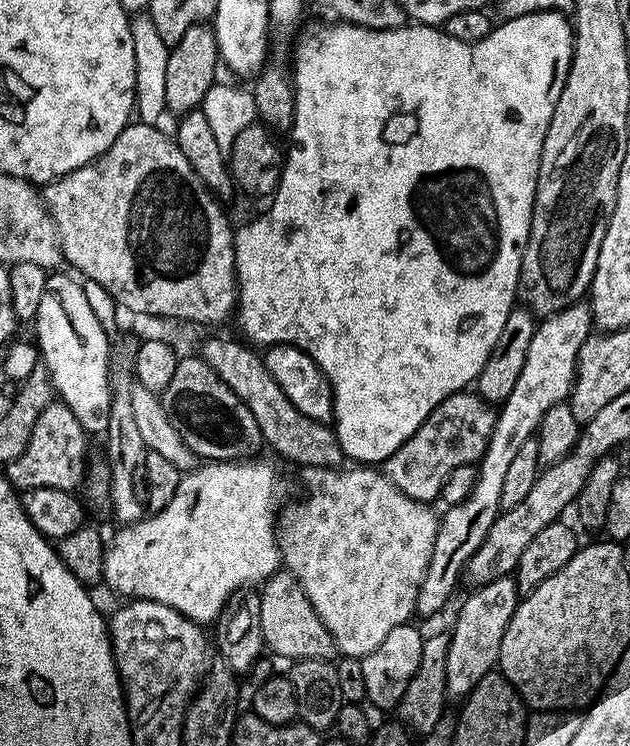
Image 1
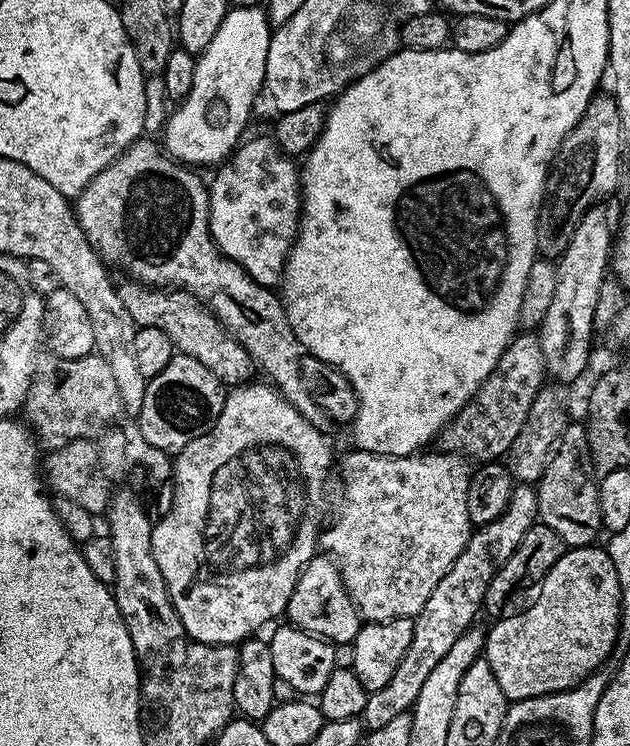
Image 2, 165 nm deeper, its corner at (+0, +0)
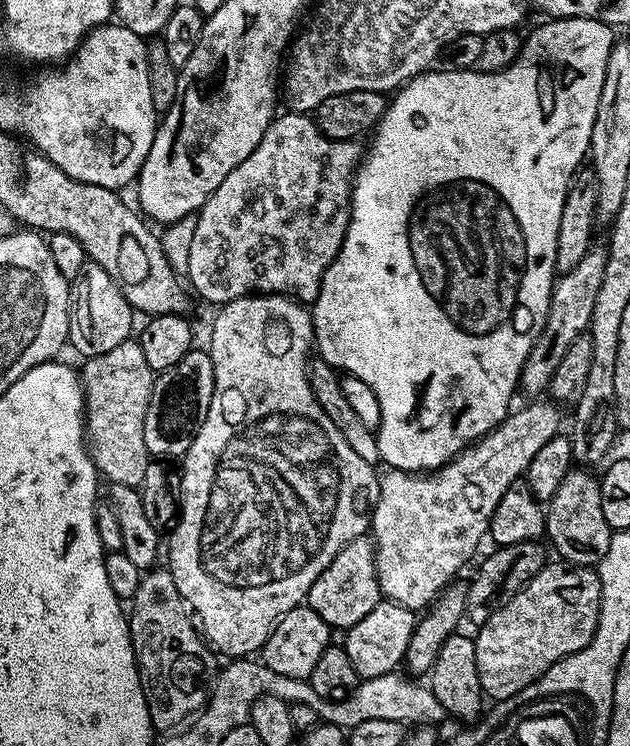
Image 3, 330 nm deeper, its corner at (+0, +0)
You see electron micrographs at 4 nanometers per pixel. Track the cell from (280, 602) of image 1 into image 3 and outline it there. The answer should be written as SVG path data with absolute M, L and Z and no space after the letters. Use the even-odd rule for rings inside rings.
M367 535L354 538L346 546L342 546L342 550L338 550L334 562L330 562L330 566L326 566L322 574L318 574L314 586L310 586L306 601L308 607L312 608L329 628L345 629L353 628L355 624L362 622L362 618L366 618L366 614L370 614L370 610L374 610L374 606L381 602L382 593L376 573L376 545Z

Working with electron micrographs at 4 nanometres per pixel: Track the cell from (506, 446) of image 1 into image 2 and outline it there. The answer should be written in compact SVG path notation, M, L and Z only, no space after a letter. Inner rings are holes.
M597 206L588 211L588 215L580 223L578 230L574 230L567 250L559 257L558 271L560 281L558 282L558 290L554 292L550 310L546 310L546 318L538 329L540 344L544 347L544 357L548 367L547 375L560 382L578 379L587 370L588 359L592 356L592 335L594 335L592 323L598 306L599 294L606 279L604 271L607 268L609 271L610 257L614 252L614 228L612 232L612 228L608 225L608 220L604 217L602 209L603 207Z

